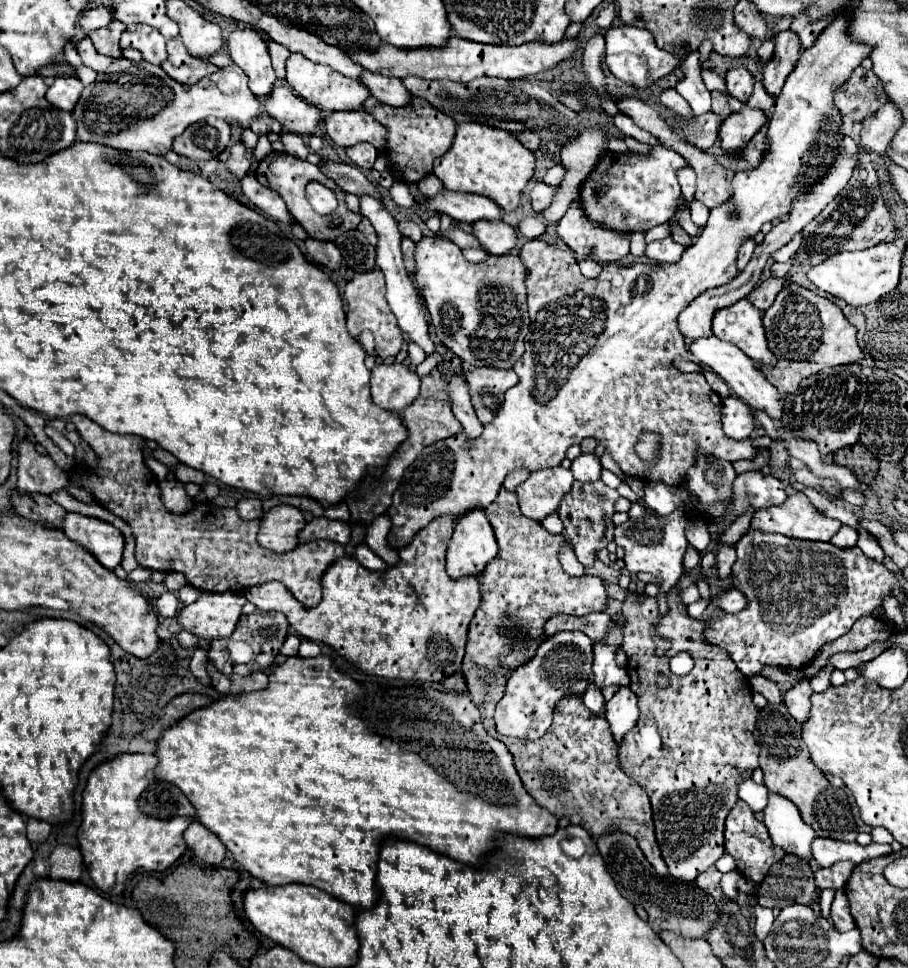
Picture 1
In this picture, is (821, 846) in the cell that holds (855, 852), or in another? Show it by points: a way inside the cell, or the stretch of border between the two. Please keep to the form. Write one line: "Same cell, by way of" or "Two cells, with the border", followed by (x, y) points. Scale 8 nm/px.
Same cell, by way of (829, 854)

